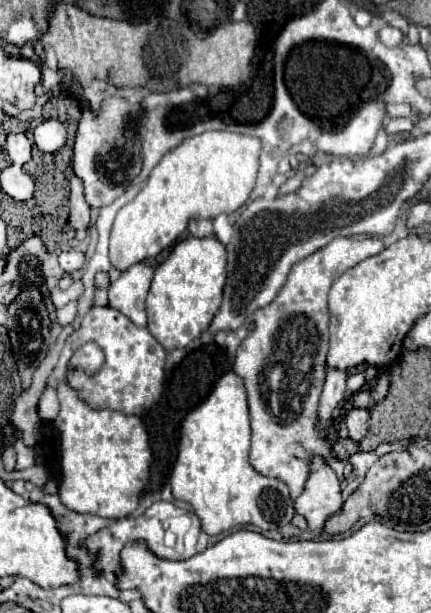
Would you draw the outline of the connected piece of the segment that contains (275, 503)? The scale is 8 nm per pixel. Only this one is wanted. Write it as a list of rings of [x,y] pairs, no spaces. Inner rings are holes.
[[[225,373],[209,397],[183,421],[179,453],[171,471],[173,497],[187,501],[201,519],[201,529],[209,535],[229,531],[237,525],[255,525],[261,531],[281,529],[295,515],[293,499],[281,479],[257,473],[249,463],[251,421],[247,393],[241,377]]]

